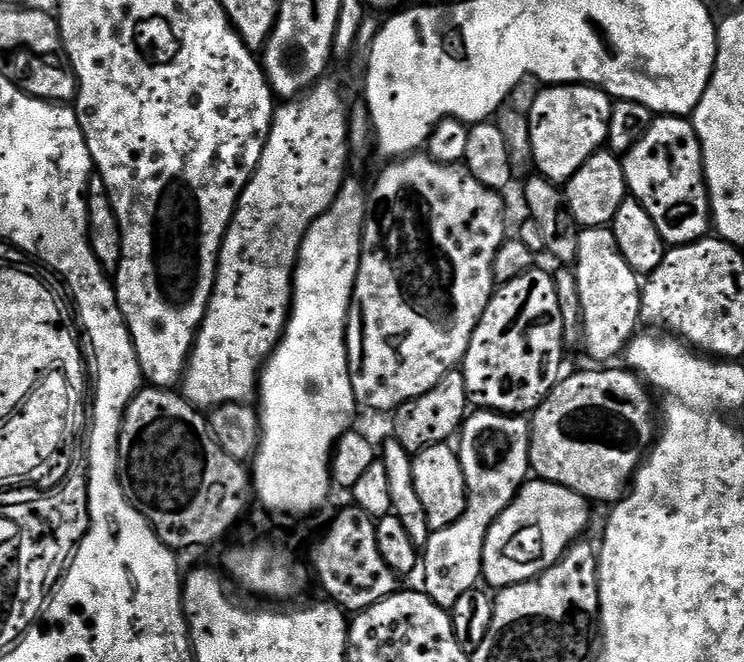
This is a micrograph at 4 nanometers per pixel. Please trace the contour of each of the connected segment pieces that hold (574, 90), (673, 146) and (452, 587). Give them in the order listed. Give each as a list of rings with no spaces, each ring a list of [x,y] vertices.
[[[553,84],[541,87],[538,102],[534,102],[534,110],[526,114],[530,122],[530,142],[534,150],[532,162],[535,171],[557,186],[567,185],[571,176],[586,162],[586,158],[605,147],[613,103],[613,97],[601,88],[592,87],[591,84]]]
[[[657,115],[642,142],[627,152],[623,162],[631,199],[646,206],[646,214],[658,226],[665,245],[689,244],[709,235],[712,207],[704,181],[702,150],[691,119]]]
[[[476,410],[465,419],[458,433],[458,455],[468,487],[468,505],[458,522],[432,532],[422,550],[422,591],[438,606],[452,609],[462,594],[481,583],[486,534],[529,479],[531,433],[529,421],[520,414]]]

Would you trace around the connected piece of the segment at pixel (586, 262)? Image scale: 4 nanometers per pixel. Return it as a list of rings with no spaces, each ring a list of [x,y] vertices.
[[[611,227],[583,229],[578,238],[578,250],[574,261],[581,299],[582,347],[600,362],[612,362],[616,355],[627,349],[628,341],[637,335],[641,327],[640,289],[641,277],[622,258],[618,242]]]

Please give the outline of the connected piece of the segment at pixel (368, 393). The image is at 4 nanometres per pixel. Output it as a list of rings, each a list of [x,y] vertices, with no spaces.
[[[413,154],[393,159],[380,172],[376,185],[366,196],[366,215],[364,218],[364,239],[360,242],[360,265],[354,286],[352,304],[348,307],[348,369],[350,386],[354,386],[357,405],[373,408],[376,412],[388,412],[402,407],[406,402],[434,390],[448,372],[453,371],[463,361],[470,346],[470,338],[486,310],[494,291],[492,267],[498,250],[503,246],[504,233],[504,196],[493,188],[482,186],[474,174],[463,163],[443,164],[427,154]]]

